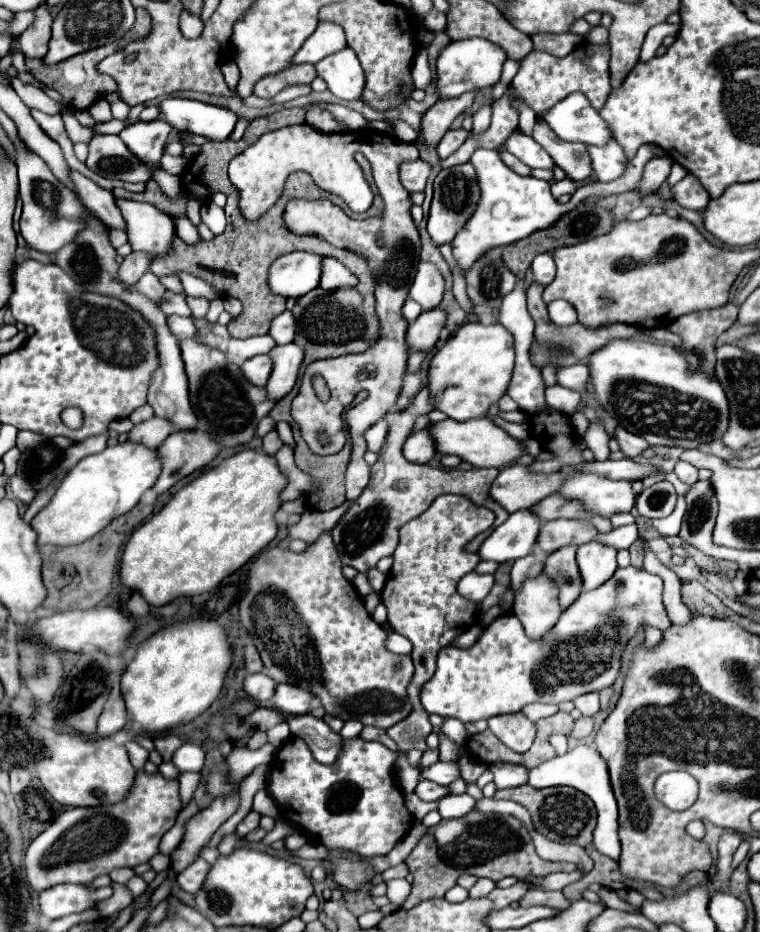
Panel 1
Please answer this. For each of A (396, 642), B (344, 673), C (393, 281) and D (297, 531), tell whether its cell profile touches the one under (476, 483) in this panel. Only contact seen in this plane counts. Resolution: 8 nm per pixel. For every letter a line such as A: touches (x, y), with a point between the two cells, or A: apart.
A: apart
B: touches (335, 548)
C: touches (365, 486)
D: touches (341, 516)

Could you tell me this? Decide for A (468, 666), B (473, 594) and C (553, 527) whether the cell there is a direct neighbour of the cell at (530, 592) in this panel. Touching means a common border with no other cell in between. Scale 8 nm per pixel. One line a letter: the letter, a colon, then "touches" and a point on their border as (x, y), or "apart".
A: touches (524, 629)
B: apart
C: apart

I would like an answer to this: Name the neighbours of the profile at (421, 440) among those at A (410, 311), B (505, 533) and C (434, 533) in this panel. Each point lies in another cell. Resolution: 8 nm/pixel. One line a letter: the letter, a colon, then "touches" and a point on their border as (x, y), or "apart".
A: apart
B: apart
C: apart

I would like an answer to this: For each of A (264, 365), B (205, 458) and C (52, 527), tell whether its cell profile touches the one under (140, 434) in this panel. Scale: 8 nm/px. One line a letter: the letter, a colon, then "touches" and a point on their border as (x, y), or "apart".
A: apart
B: touches (164, 439)
C: touches (142, 444)

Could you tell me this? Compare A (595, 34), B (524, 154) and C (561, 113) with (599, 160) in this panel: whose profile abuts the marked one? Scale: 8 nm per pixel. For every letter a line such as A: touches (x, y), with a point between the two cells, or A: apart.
A: apart
B: apart
C: touches (600, 146)

